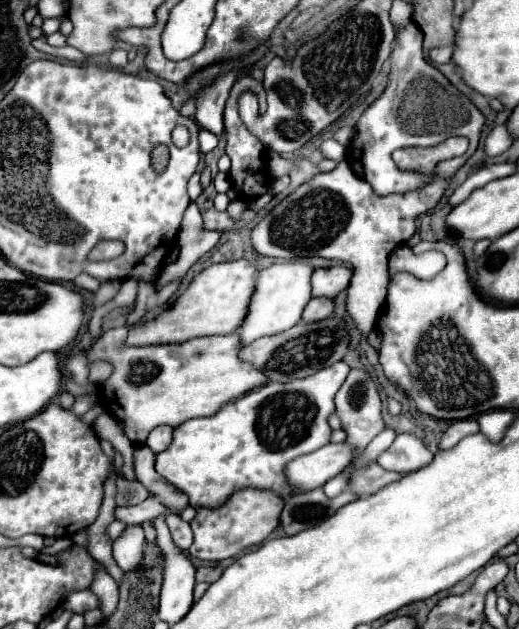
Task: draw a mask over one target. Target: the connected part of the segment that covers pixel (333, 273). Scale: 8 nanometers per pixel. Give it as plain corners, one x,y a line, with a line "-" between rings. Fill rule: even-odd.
331,266
331,268
315,270
311,278
313,298
335,300
339,292
348,288
352,276
353,270
347,266

